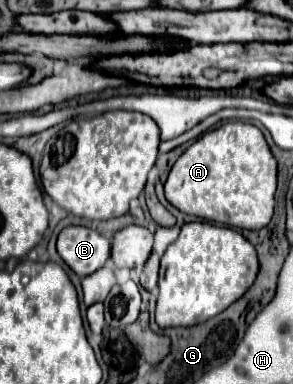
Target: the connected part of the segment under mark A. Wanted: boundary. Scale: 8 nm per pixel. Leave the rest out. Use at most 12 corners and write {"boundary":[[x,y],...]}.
{"boundary":[[226,122],[172,166],[184,214],[260,230],[276,160],[262,132]]}

